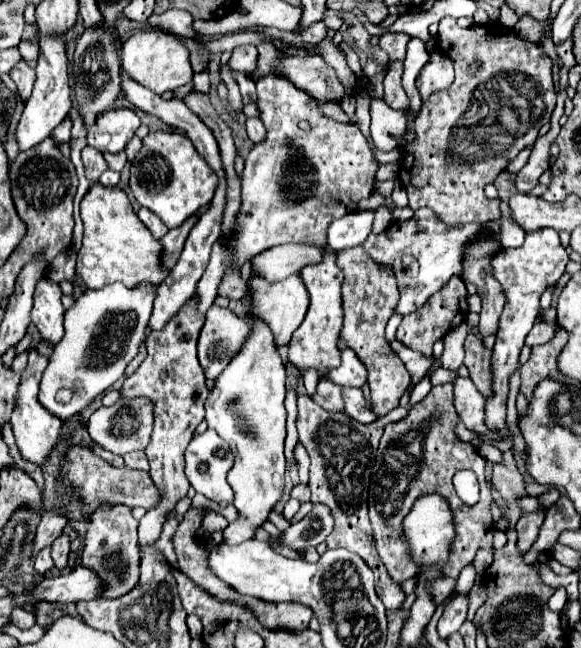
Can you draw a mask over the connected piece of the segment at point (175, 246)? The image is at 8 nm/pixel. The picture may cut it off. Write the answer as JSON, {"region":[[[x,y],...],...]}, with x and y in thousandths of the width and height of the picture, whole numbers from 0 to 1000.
{"region":[[[339,330],[325,333],[308,352],[298,352],[291,355],[281,367],[277,367],[277,377],[281,377],[281,407],[284,414],[298,414],[305,407],[305,389],[312,392],[315,386],[315,377],[329,358],[329,352],[336,349],[336,343],[343,340]]]}

